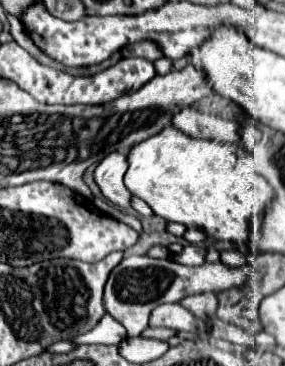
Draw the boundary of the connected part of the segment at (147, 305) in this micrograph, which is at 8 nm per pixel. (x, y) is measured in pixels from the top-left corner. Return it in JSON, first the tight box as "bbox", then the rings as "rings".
{"bbox":[103,256,253,336],"rings":[[[129,256],[123,258],[119,266],[107,278],[103,306],[107,314],[111,314],[117,322],[121,322],[127,330],[127,336],[139,336],[149,326],[151,310],[159,304],[181,302],[185,296],[201,294],[201,292],[221,292],[229,288],[241,288],[253,276],[253,268],[249,264],[239,268],[229,268],[223,262],[201,264],[201,266],[183,266],[175,260],[155,260],[149,256]]]}

